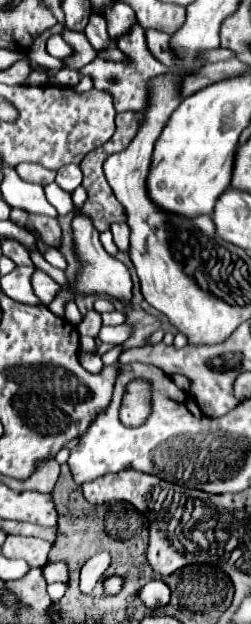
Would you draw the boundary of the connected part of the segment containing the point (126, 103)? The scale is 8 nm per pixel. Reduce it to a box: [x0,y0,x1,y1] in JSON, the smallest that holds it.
[80,23,174,113]

